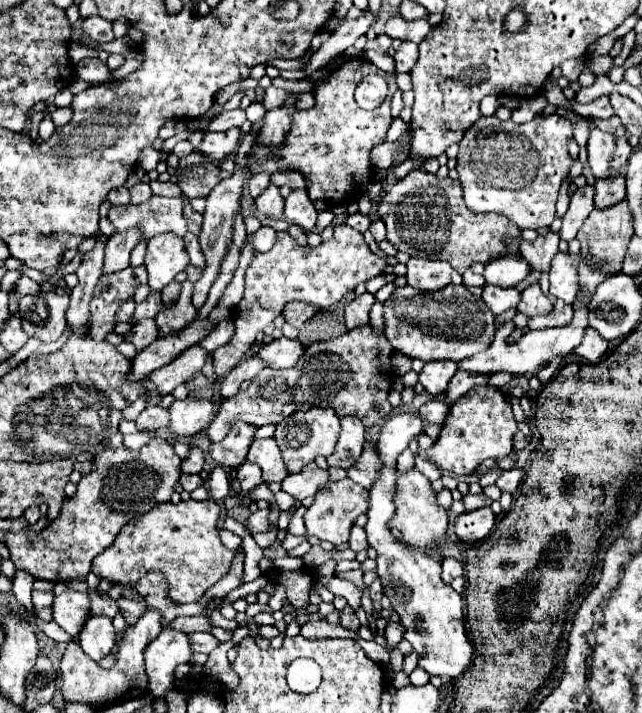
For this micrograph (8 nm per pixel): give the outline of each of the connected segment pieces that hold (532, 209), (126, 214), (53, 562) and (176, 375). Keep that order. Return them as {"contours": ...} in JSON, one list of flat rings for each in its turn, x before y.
{"contours":[[[539,115,529,123,481,117,459,143,457,173,465,205,473,213,501,213,519,229,549,227,555,219,555,203,563,177,573,159,567,145,573,125,561,115]],[[151,197,149,201,145,203,139,203,139,205,113,205,107,213,107,219,113,223,115,231,117,233,125,233,129,229,139,229,141,231,141,239,139,243,135,245,133,253,131,253,131,265,141,265,143,263,143,253,145,253,145,245,147,241,153,237,153,235,159,235,159,233,173,233,177,237,184,237,187,233,187,223,185,217,183,217,183,201,179,197,175,199,169,199,169,197]],[[153,437,139,451,129,451,125,447,107,449,93,459,93,471,81,477,81,481,77,485,77,495,63,501,61,515,49,527,39,531,33,541,27,541,29,529,23,529,19,533,7,531,5,545,11,551,9,559,15,563,17,569,29,571,35,579,47,579,53,583,61,583,61,581,69,581,75,577,85,577,91,571,91,561,115,541,119,529,131,517,135,517,137,513,145,513,151,507,155,507,157,503,171,499,175,485,179,483,179,475,181,475,181,459,175,455,173,445,169,445,167,441,163,441,159,437]],[[195,345,195,347,189,347,189,351,183,351,177,359,173,359,165,367,151,371,151,375,147,375,145,379,155,385,161,397,165,397,177,385,185,383,195,371,201,371,205,359,207,359,207,351,201,345]]]}

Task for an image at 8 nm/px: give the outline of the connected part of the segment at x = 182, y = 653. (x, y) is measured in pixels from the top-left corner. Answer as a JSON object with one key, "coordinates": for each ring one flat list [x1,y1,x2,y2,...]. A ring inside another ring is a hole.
{"coordinates":[[163,629,157,639,145,647,145,673,149,675,149,693,165,697,175,683,175,667,189,663,191,647,189,637,181,631]]}

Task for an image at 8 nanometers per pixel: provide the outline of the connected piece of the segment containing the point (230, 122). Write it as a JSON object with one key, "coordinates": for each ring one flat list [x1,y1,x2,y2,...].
{"coordinates":[[235,109,235,111,223,111,219,113,211,123,207,131,227,131,231,127,241,127,247,121,247,115,243,109]]}

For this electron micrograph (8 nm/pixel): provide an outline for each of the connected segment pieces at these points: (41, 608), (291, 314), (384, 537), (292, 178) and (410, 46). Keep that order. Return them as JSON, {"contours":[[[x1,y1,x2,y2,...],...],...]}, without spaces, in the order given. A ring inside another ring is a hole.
{"contours":[[[33,591,31,595,33,595,33,607,37,617,43,621,51,621,51,607,55,595,51,591]],[[287,303,283,315,285,315,289,325,301,327,305,321,309,321,319,311,321,311,321,307,313,307,311,303]],[[393,413,385,421,377,447,379,455,385,463,385,469,373,489,371,505,367,511,369,523,365,525,369,545,377,551,377,577,383,583,383,595,391,599,393,611,399,615,401,625,405,627,403,637,413,645,419,655,419,665,429,673,445,679,461,677,473,659,473,647,465,633,465,617,463,617,463,599,441,579,441,551,421,551,413,549,403,541,393,539,387,529,387,521,393,517,393,497,395,494,395,459,407,449,409,441,419,435,423,429,417,413]],[[279,171,279,173,273,173,271,175,271,183,279,185,279,187,289,185,291,189,305,189,305,179,297,171]],[[403,41,403,45,395,51,395,71,409,73,417,63,417,45,411,41]]]}

